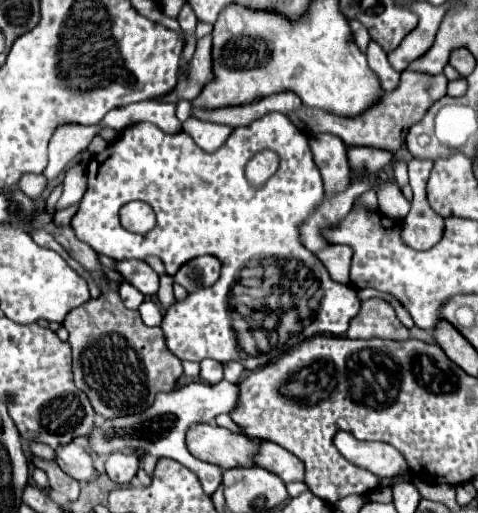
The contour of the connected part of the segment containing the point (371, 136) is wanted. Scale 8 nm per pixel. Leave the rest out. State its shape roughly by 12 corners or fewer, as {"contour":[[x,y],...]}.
{"contour":[[401,72],[379,106],[355,118],[301,106],[309,134],[397,154],[407,130],[445,96],[445,74]]}

